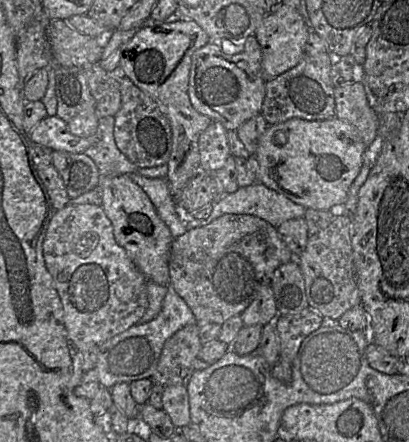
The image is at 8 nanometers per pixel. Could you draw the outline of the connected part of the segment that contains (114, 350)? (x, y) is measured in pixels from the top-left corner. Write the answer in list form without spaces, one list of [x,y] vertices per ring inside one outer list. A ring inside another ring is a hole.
[[[172,286],[167,288],[162,309],[153,320],[137,323],[98,346],[94,369],[102,387],[110,390],[117,383],[130,384],[136,380],[150,379],[156,370],[165,341],[183,327],[196,324],[196,318],[186,302]]]

